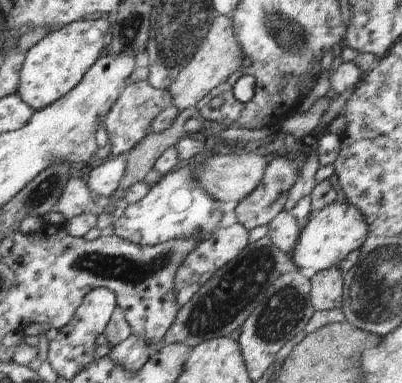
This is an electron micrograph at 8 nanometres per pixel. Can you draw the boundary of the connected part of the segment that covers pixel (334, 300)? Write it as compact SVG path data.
M337 266L315 273L310 281L311 304L315 311L341 308L344 278Z

